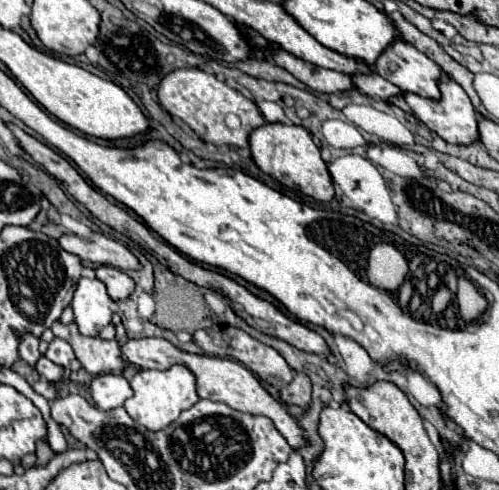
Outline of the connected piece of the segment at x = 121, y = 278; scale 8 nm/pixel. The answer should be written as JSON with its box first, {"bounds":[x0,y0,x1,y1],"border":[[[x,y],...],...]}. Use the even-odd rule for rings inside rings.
{"bounds":[97,267,135,301],"border":[[[97,267],[97,279],[107,285],[107,293],[113,301],[123,301],[135,291],[135,281],[121,269],[115,267]]]}

